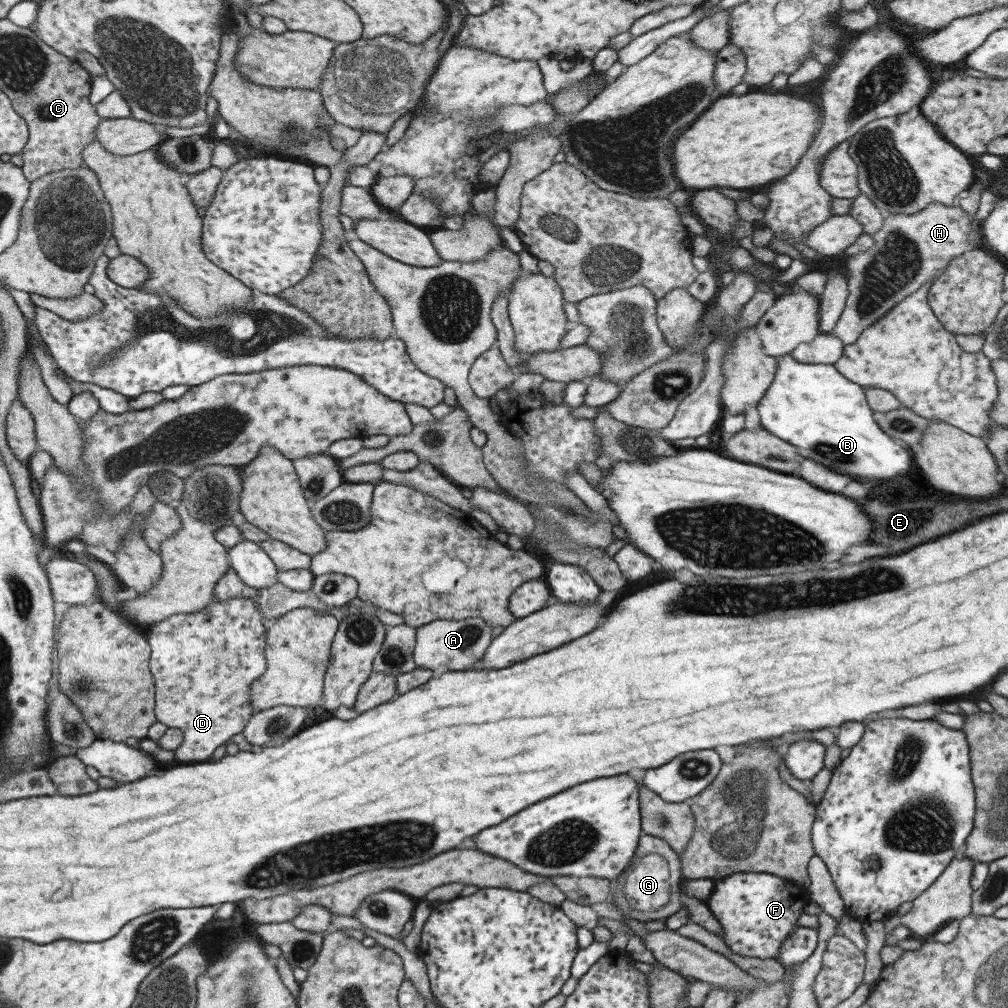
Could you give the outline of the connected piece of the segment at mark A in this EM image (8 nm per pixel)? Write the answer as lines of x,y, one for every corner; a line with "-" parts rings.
477,617
463,620
432,620
415,629
412,659
415,668
437,670
445,666
452,671
474,668
491,642
491,626

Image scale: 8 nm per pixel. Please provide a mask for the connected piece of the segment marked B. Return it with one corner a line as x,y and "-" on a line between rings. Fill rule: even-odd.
790,355
777,358
776,371
768,390
757,401
760,426
777,439
785,440
791,446
803,448
813,460
829,466
837,474
849,474
865,480
891,480
899,472
909,470
912,449
887,437
872,417
867,406
864,387
847,380
832,364
803,364

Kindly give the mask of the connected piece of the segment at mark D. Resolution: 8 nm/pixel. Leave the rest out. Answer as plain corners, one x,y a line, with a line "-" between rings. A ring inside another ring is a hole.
213,596
211,602
206,604
201,610
189,613
171,615
157,622
149,628
149,632
145,637
150,648
150,657
148,658
148,667
154,680
154,715
157,722
164,724
169,728
177,728
182,732
181,744
174,750
174,759
181,761
183,764
191,762
199,763
210,760
213,751
220,747
221,744
227,742
233,735
242,732
243,727
252,715
251,706
249,706
250,684
258,676
261,676
266,669
266,660
264,655
266,627
270,621
264,620
262,612
258,609
258,604
254,603
250,598
240,596
231,597
224,601
218,601

